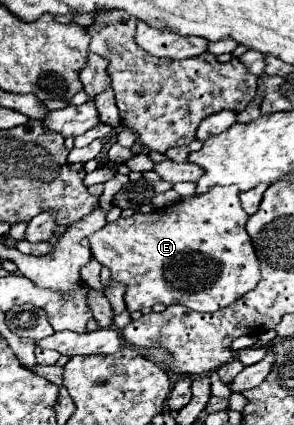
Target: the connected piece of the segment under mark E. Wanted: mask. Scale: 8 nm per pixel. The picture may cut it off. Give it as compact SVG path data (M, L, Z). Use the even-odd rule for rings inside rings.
M213 187L207 193L193 195L189 199L179 199L173 205L155 209L147 215L133 213L131 217L119 217L113 223L107 223L103 229L89 237L93 257L111 269L111 277L127 285L125 305L129 311L151 309L155 303L163 305L185 305L193 311L213 313L219 311L245 293L257 287L261 281L259 261L251 243L249 233L245 231L247 213L239 201L239 189L233 187Z

